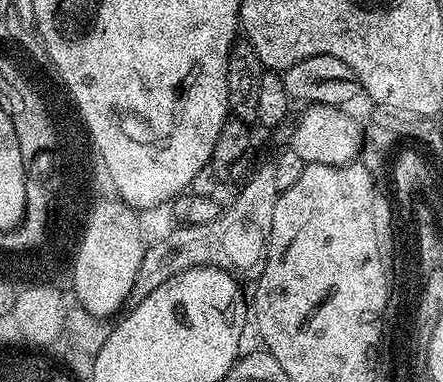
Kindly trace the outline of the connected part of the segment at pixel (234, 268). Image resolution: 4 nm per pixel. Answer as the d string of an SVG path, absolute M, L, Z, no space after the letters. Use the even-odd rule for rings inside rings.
M260 163L257 171L238 189L239 197L227 204L222 216L204 224L176 226L168 236L146 245L137 278L133 278L130 303L140 304L161 282L169 282L190 268L220 268L248 282L258 280L265 270L269 234L273 230L273 210L281 189L277 186L274 163Z

